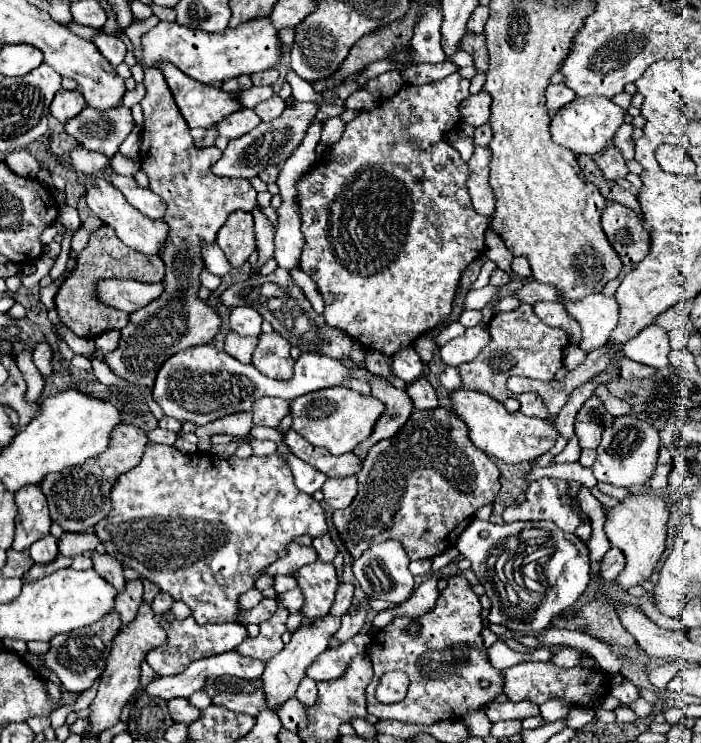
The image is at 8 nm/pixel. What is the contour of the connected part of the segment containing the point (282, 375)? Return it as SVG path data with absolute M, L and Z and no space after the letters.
M278 332L260 334L252 364L272 380L290 380L294 376L294 360L290 356L290 342Z

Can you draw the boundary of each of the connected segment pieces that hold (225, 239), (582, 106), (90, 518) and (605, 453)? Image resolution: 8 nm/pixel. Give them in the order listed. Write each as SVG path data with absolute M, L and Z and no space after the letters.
M236 210L228 216L226 224L216 234L218 246L224 250L232 268L240 268L256 250L254 218L250 212Z
M596 96L576 98L570 104L566 104L564 108L560 108L558 114L552 118L552 124L550 124L552 140L556 144L572 150L574 154L596 156L614 138L618 126L624 122L624 116L626 116L626 110L616 106L610 98L596 98Z
M118 424L110 434L108 450L104 450L100 456L86 460L82 466L48 474L44 478L44 484L40 484L40 488L48 498L52 520L60 524L66 532L86 532L88 528L92 530L110 512L110 488L114 486L116 478L140 462L146 444L148 438L140 428Z
M632 414L618 416L614 418L612 426L608 426L602 432L602 440L598 446L598 458L592 466L594 476L598 482L608 482L614 486L624 486L624 488L644 486L648 482L648 476L652 476L654 472L658 448L660 448L660 438L658 438L658 430L652 428L652 424Z

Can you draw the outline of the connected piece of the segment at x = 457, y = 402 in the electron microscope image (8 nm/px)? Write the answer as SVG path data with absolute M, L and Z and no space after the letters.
M466 388L452 392L452 406L458 412L458 416L466 422L470 430L470 440L476 444L476 448L508 464L534 462L538 456L546 454L554 446L558 436L556 428L548 420L530 418L530 416L524 416L522 412L508 412L500 402L492 400L490 396L484 396L480 392L472 392Z

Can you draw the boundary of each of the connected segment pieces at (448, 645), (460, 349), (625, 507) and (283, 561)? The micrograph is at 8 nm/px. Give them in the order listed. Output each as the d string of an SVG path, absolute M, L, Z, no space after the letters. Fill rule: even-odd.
M450 576L448 586L440 592L432 610L424 612L418 622L422 624L420 636L410 638L404 630L412 622L410 616L396 616L378 634L374 634L368 646L368 656L374 664L374 678L366 688L368 712L380 720L400 720L416 724L436 724L448 718L462 718L468 710L476 710L494 700L500 688L500 670L488 662L488 652L482 644L482 618L480 600L472 592L472 586L462 576ZM392 670L404 670L410 678L408 696L396 704L380 704L374 696L382 674ZM480 680L490 680L490 688L480 688Z
M478 324L468 328L464 336L450 340L446 346L440 348L440 358L446 366L460 366L462 362L472 360L486 344L488 344L488 328Z
M630 494L616 506L608 508L604 532L608 540L620 548L626 556L626 568L618 576L620 588L638 586L642 580L648 580L654 572L654 566L658 564L664 548L666 548L666 524L668 524L670 512L662 498L650 496L650 494Z
M292 542L288 546L288 554L284 558L280 558L276 564L270 564L266 574L270 574L270 576L294 574L304 564L312 564L316 558L318 558L318 554L316 554L316 550L312 546L300 546L300 544Z

